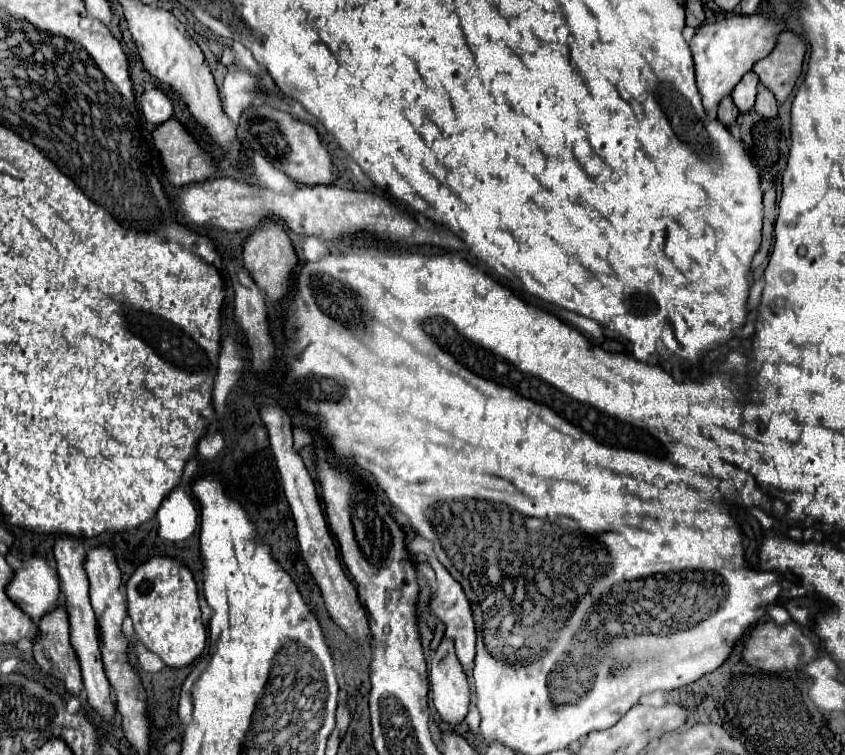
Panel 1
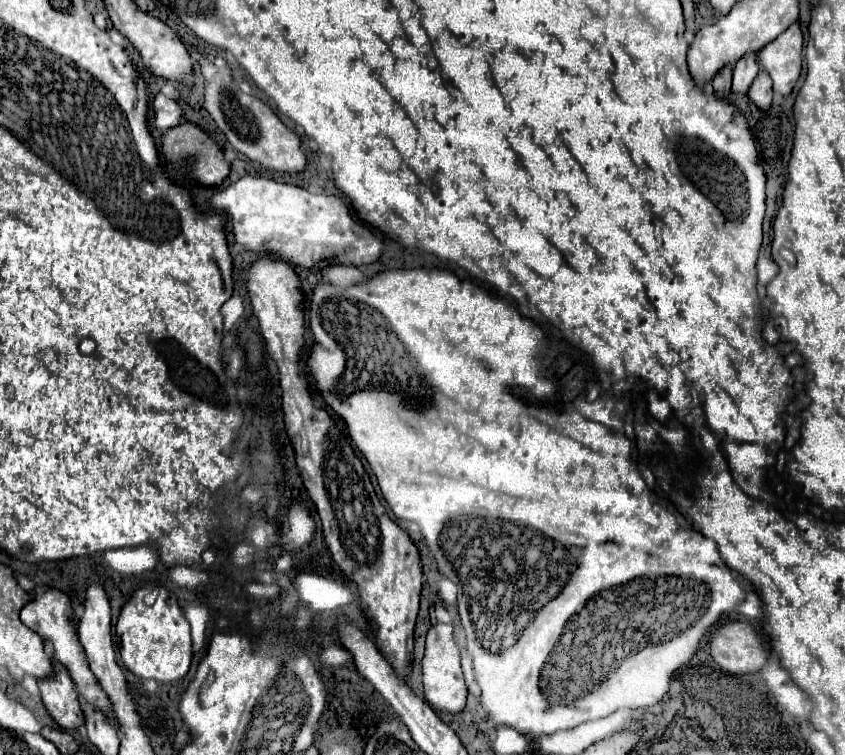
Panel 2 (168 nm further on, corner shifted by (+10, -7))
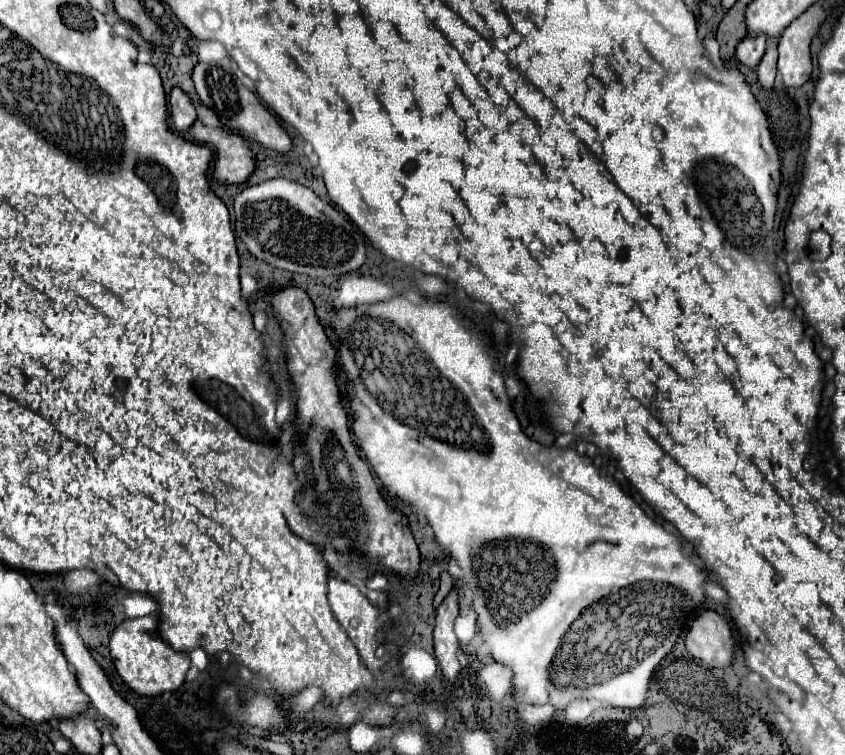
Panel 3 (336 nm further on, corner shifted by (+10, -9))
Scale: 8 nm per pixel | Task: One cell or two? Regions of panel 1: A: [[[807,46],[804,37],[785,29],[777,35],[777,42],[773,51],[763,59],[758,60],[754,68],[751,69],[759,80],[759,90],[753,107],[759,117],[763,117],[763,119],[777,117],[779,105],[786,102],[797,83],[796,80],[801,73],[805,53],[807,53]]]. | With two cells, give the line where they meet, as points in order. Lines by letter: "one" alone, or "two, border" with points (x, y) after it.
A: two, border (759, 86), (761, 85), (768, 89), (779, 104)

